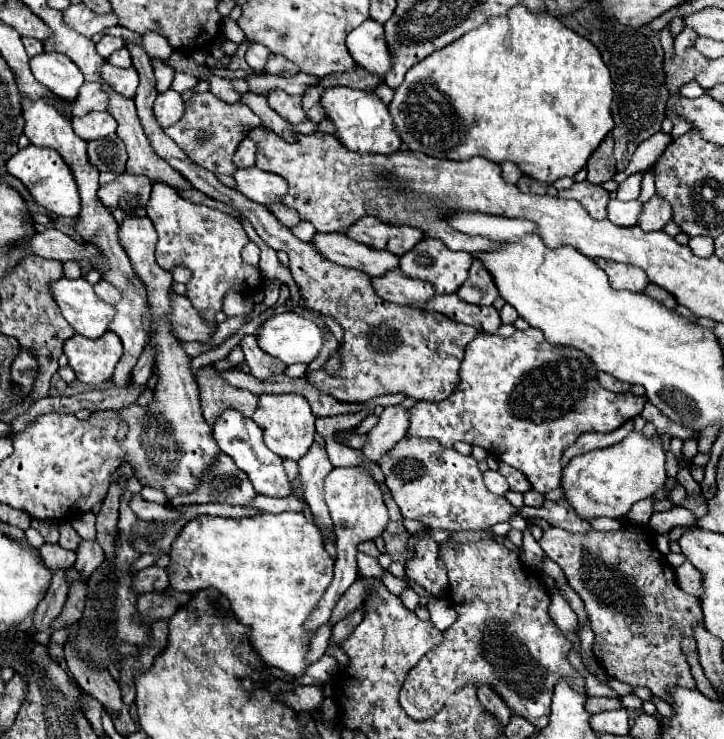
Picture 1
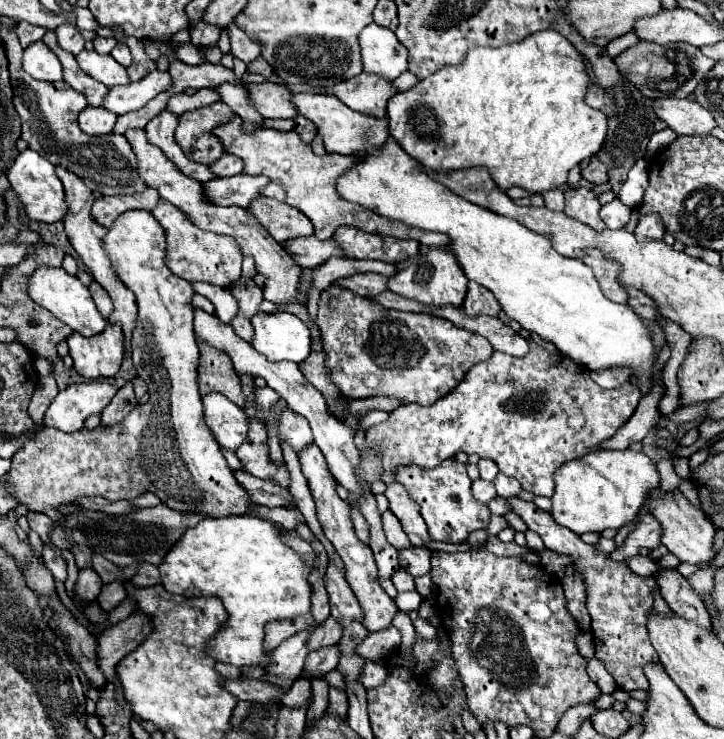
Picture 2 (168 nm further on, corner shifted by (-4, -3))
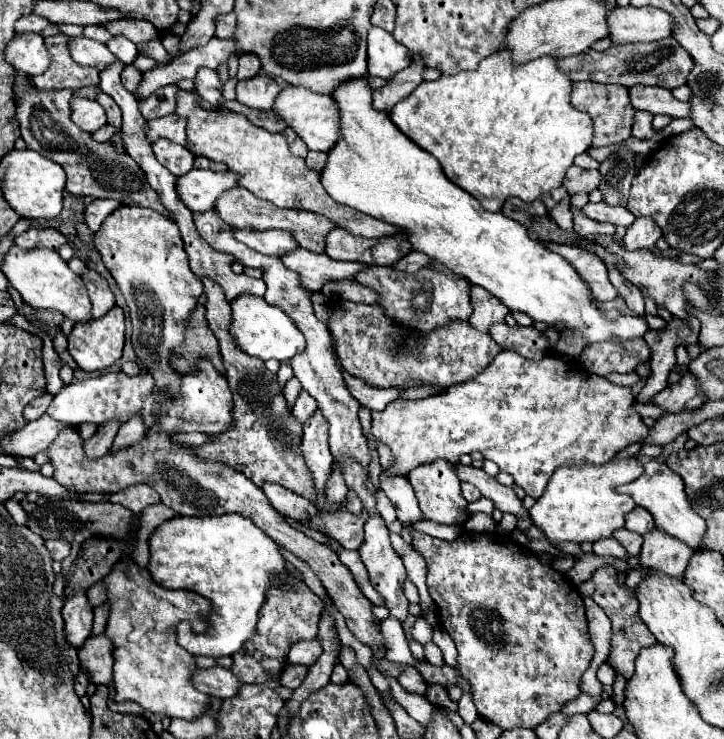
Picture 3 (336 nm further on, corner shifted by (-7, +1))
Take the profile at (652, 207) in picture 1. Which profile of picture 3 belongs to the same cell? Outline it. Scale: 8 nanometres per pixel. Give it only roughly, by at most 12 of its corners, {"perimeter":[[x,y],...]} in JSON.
{"perimeter":[[637,218],[623,236],[625,250],[651,250],[661,238],[653,218]]}

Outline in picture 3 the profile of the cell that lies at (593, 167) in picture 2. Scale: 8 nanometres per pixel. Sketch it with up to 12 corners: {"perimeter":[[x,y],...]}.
{"perimeter":[[571,166],[563,180],[569,194],[593,192],[599,170]]}

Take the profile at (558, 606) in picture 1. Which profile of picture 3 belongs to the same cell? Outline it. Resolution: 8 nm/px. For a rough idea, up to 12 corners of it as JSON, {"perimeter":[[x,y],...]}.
{"perimeter":[[601,664],[597,678],[603,686],[613,686],[615,672]]}

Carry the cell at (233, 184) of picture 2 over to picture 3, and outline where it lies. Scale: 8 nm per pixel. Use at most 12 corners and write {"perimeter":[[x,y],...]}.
{"perimeter":[[189,170],[175,182],[191,212],[207,212],[237,174]]}

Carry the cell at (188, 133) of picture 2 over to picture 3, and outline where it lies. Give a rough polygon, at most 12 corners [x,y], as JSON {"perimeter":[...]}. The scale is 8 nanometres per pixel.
{"perimeter":[[175,114],[149,120],[149,144],[159,138],[187,146],[185,118]]}

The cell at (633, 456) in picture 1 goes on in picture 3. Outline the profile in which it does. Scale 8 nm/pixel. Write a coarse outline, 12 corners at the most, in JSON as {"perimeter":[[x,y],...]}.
{"perimeter":[[637,458],[561,468],[529,516],[559,542],[623,528]]}

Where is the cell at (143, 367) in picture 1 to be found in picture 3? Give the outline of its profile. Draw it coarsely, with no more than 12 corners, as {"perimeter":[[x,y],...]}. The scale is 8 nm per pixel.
{"perimeter":[[107,422],[85,442],[85,456],[97,460],[113,444],[119,422]]}

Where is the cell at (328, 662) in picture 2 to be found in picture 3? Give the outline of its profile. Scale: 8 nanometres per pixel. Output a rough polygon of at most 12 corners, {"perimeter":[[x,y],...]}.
{"perimeter":[[285,666],[281,686],[295,690],[301,686],[305,666]]}

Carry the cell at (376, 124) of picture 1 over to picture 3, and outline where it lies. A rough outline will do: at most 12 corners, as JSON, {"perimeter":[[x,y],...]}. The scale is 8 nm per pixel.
{"perimeter":[[287,86],[273,112],[309,150],[339,138],[331,96]]}

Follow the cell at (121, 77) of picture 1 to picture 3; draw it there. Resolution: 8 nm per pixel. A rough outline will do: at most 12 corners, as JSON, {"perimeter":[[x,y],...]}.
{"perimeter":[[73,36],[67,46],[81,66],[103,70],[115,60],[105,44]]}

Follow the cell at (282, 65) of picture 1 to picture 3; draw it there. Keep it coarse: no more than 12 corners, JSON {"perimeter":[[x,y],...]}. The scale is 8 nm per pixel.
{"perimeter":[[255,54],[239,58],[237,80],[257,76],[261,62]]}

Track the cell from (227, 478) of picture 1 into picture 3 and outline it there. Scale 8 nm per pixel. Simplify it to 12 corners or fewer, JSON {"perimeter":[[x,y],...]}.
{"perimeter":[[279,484],[263,492],[277,512],[311,524],[319,512],[309,500]]}

